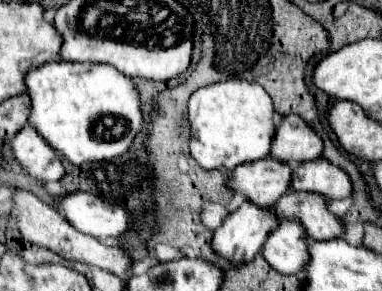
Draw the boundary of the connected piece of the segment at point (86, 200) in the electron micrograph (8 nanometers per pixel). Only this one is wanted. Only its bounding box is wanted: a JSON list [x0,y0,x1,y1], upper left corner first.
[57,191,133,243]

